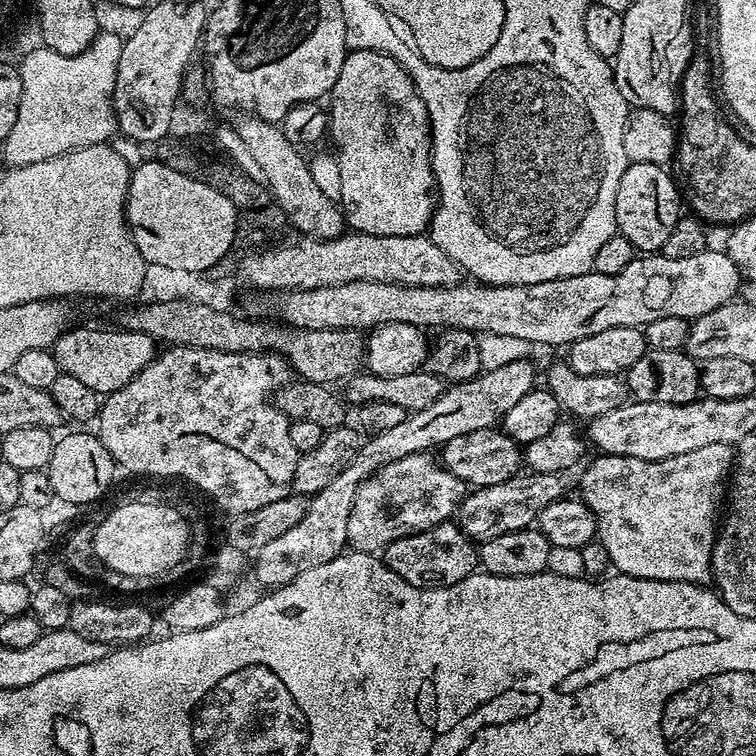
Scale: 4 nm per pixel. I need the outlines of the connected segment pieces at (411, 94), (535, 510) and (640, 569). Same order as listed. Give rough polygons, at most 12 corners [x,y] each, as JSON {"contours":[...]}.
{"contours":[[[393,56],[330,93],[347,227],[429,231],[432,123]],[[529,471],[469,491],[458,509],[474,542],[533,527],[565,495]],[[730,444],[595,457],[617,573],[707,585]]]}

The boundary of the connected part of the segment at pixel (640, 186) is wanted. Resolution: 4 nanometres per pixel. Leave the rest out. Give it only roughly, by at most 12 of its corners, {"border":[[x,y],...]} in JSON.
{"border":[[658,164],[620,173],[619,235],[656,254],[681,218],[680,192]]}

